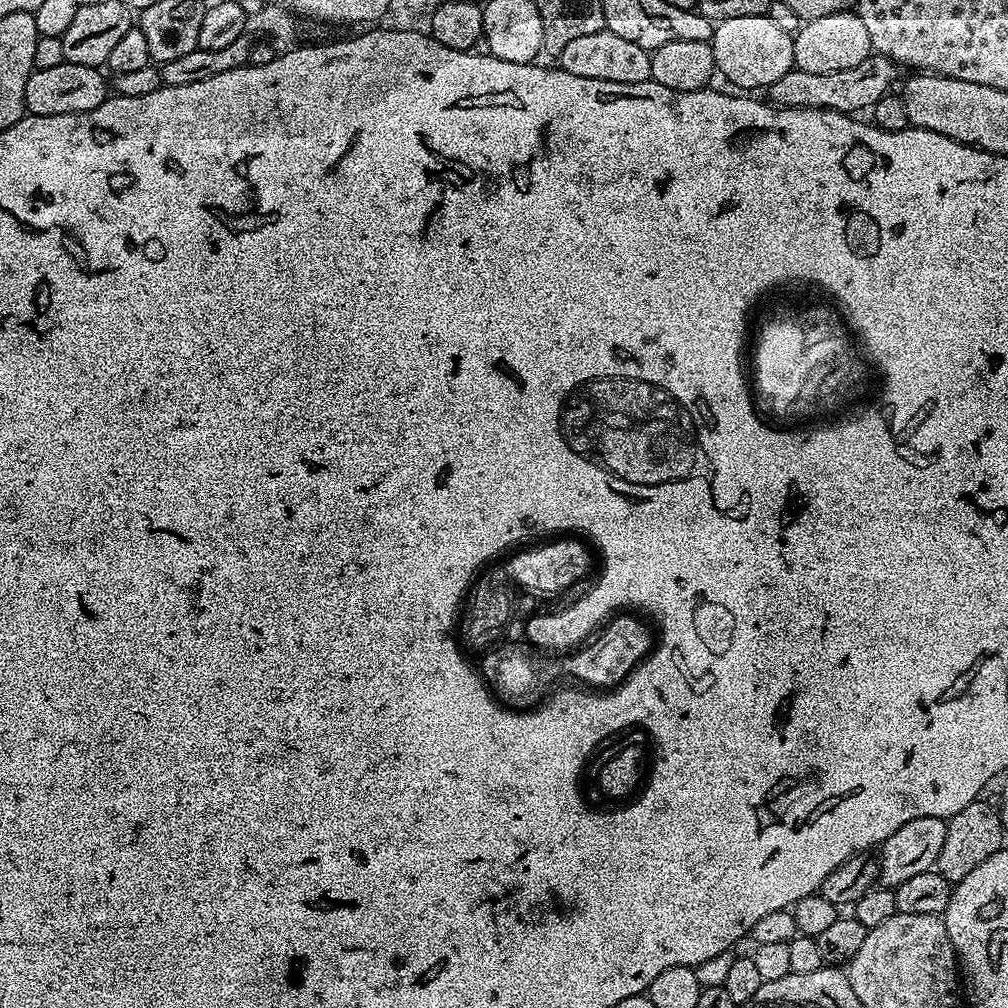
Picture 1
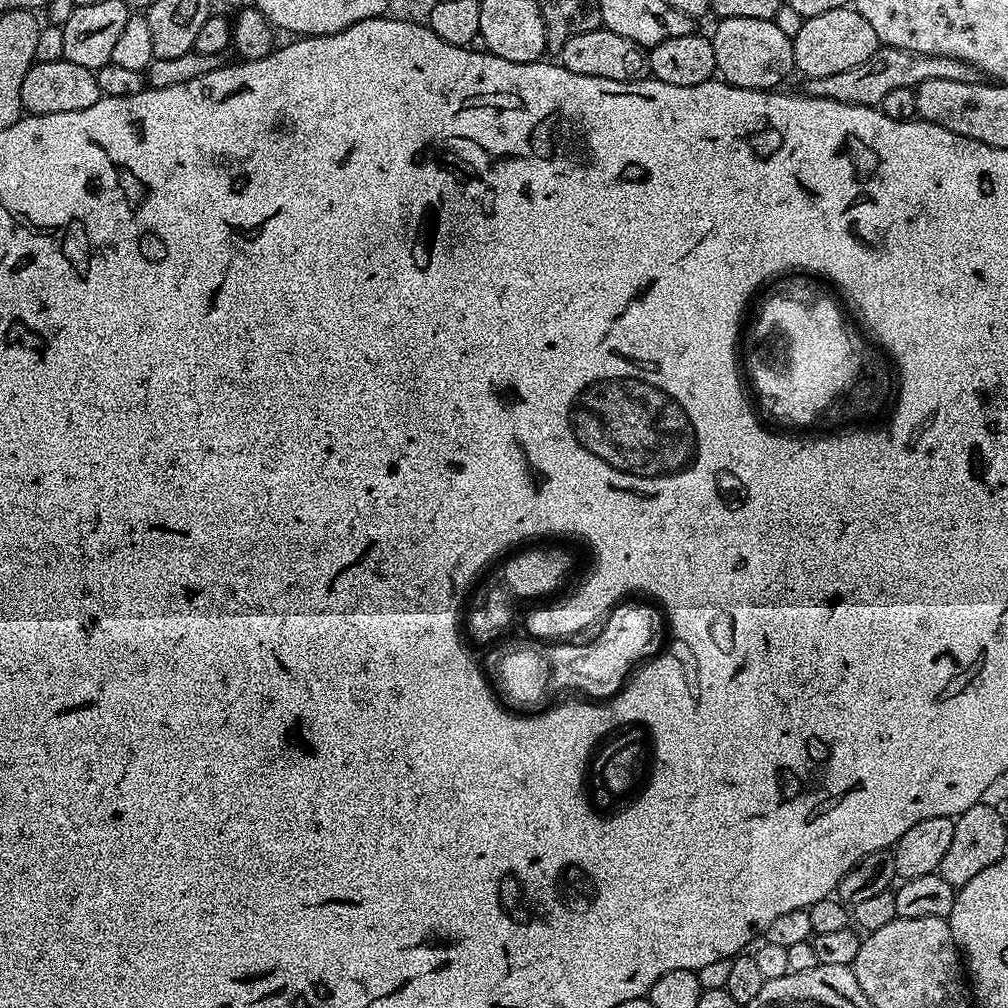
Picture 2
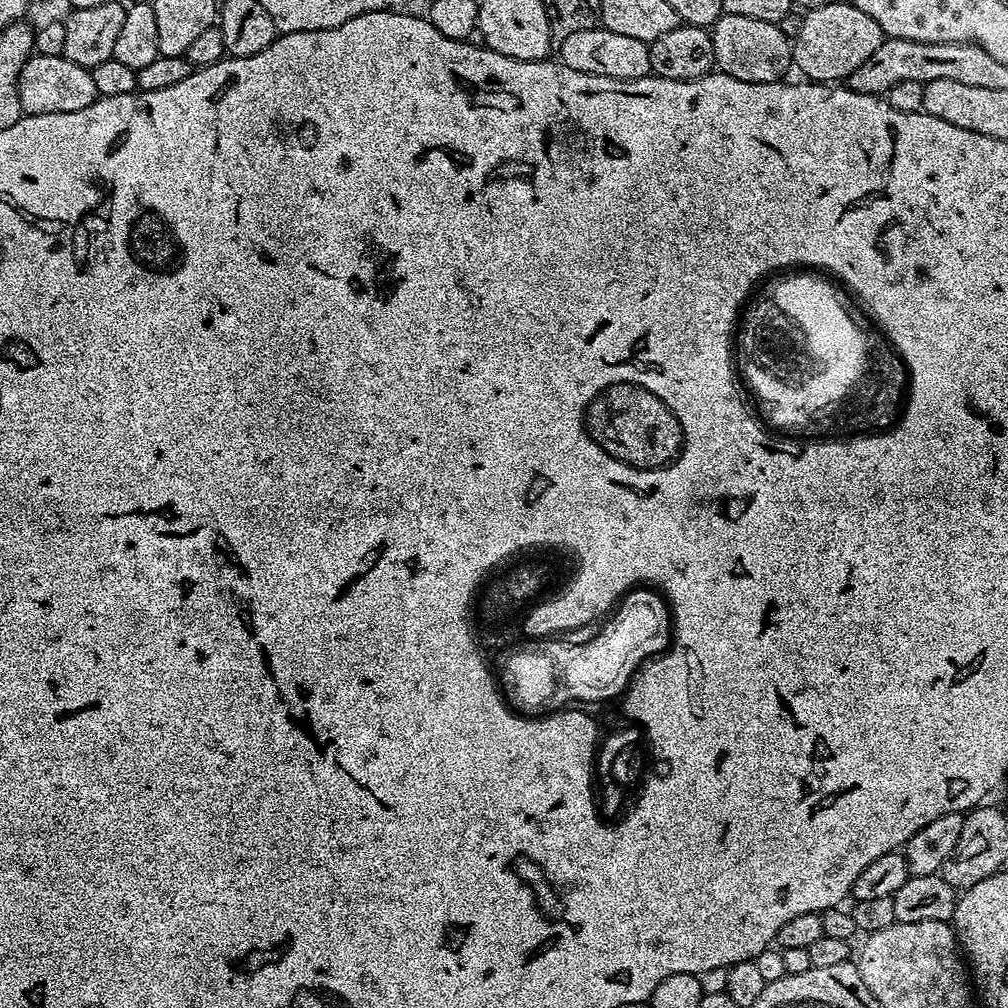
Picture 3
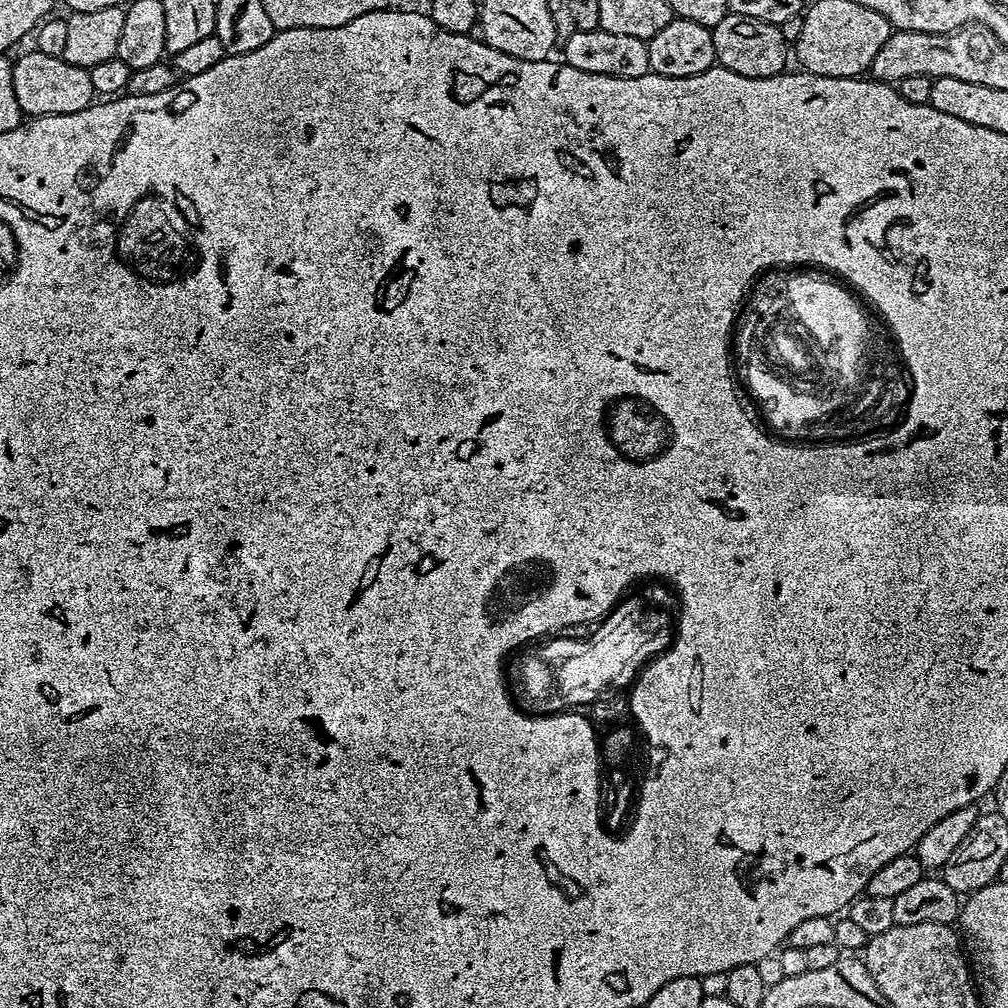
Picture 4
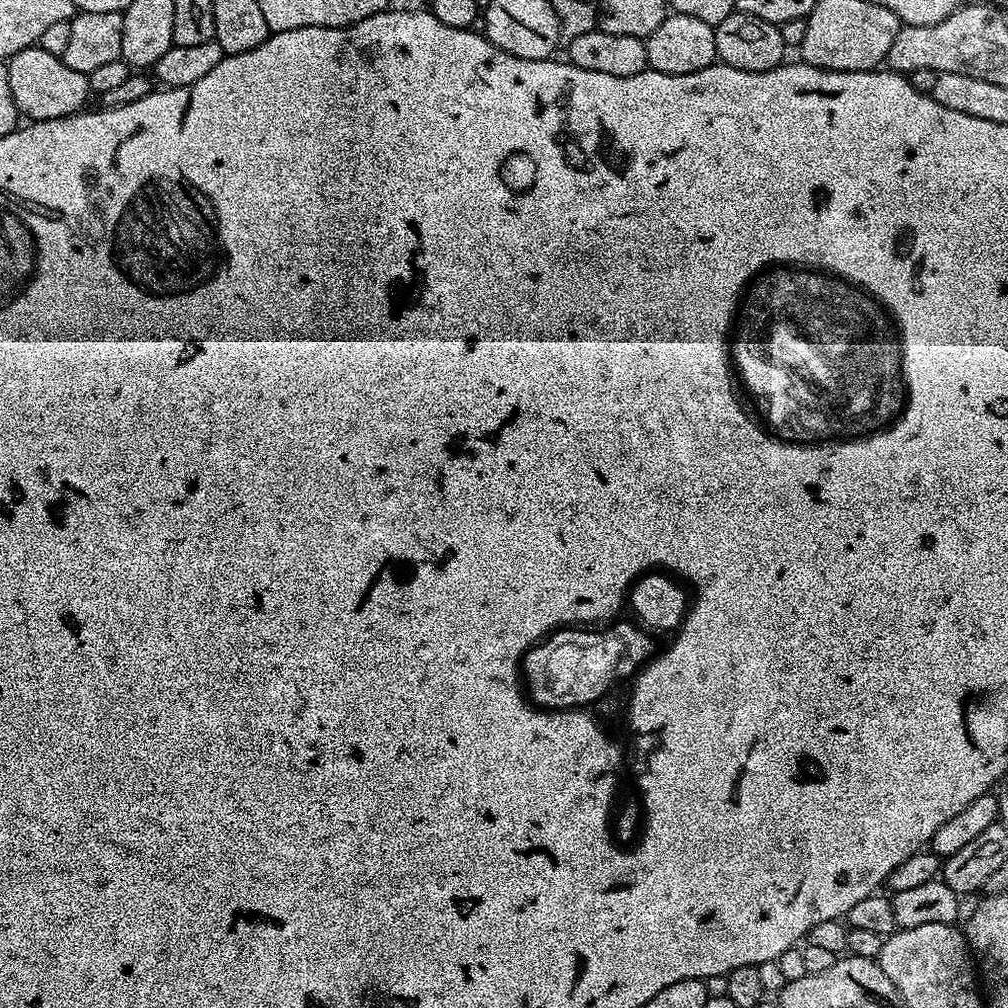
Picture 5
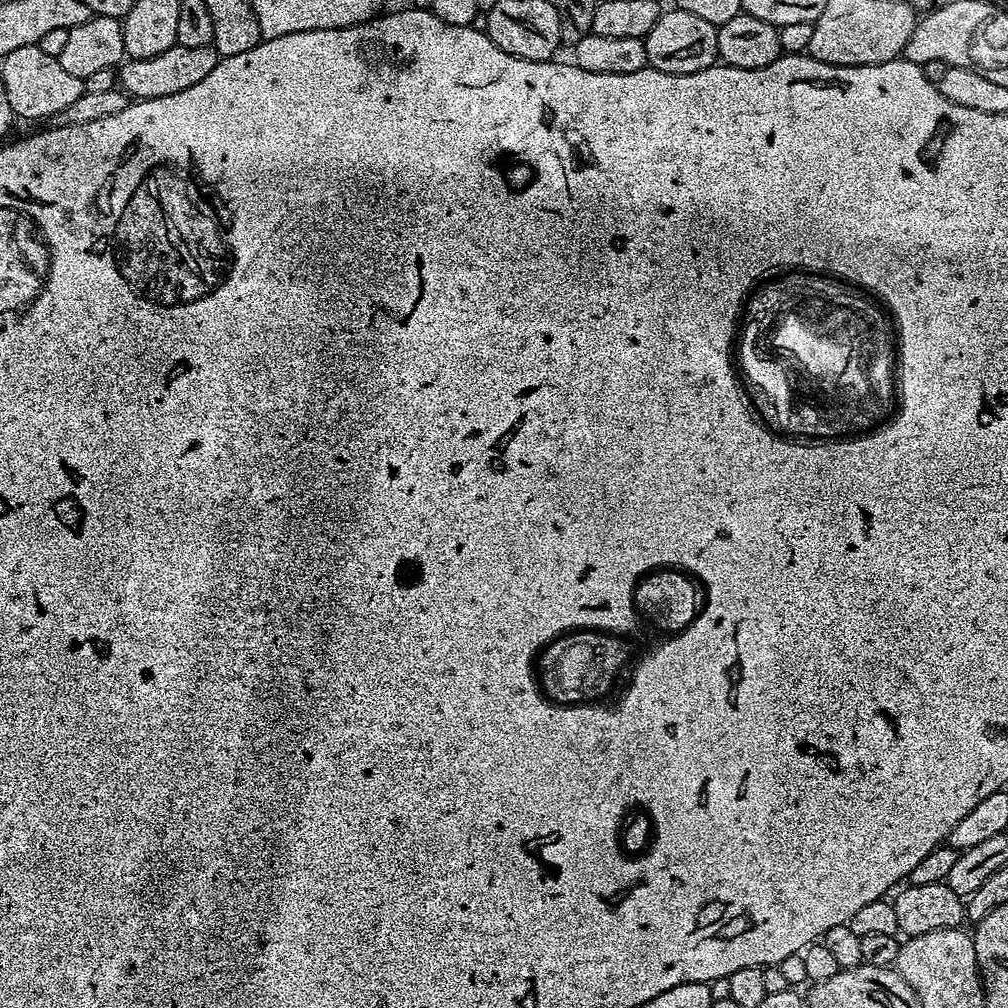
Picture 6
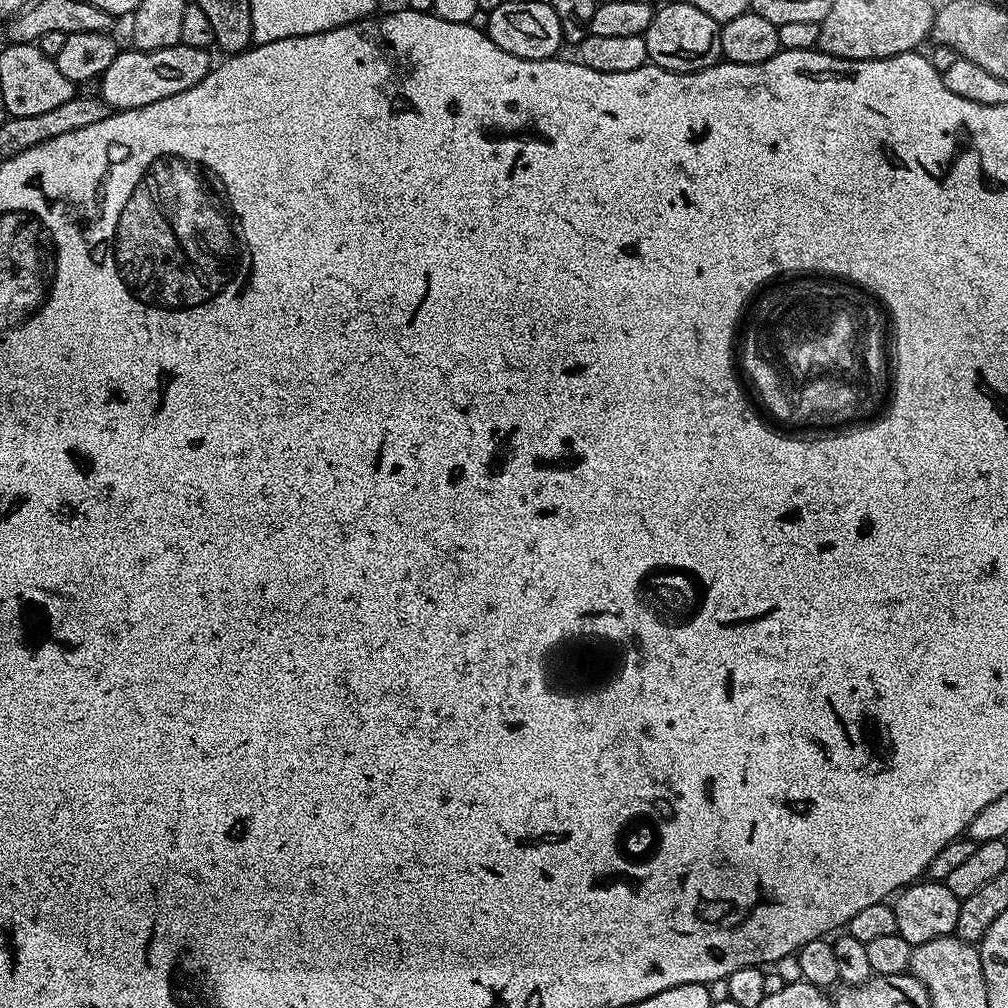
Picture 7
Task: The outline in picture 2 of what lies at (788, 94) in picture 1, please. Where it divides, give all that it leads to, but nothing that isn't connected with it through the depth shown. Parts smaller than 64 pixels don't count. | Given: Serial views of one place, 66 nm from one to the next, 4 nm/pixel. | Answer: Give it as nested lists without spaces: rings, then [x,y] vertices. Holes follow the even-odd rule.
[[[879,47],[866,62],[853,66],[850,70],[842,70],[839,74],[826,74],[826,78],[809,79],[807,95],[818,98],[830,98],[834,102],[847,104],[871,104],[878,106],[882,98],[886,98],[889,90],[915,89],[922,82],[930,82],[930,78],[950,78],[950,82],[981,83],[982,74],[973,64],[962,62],[958,58],[946,58],[934,54],[918,54],[901,48]]]

